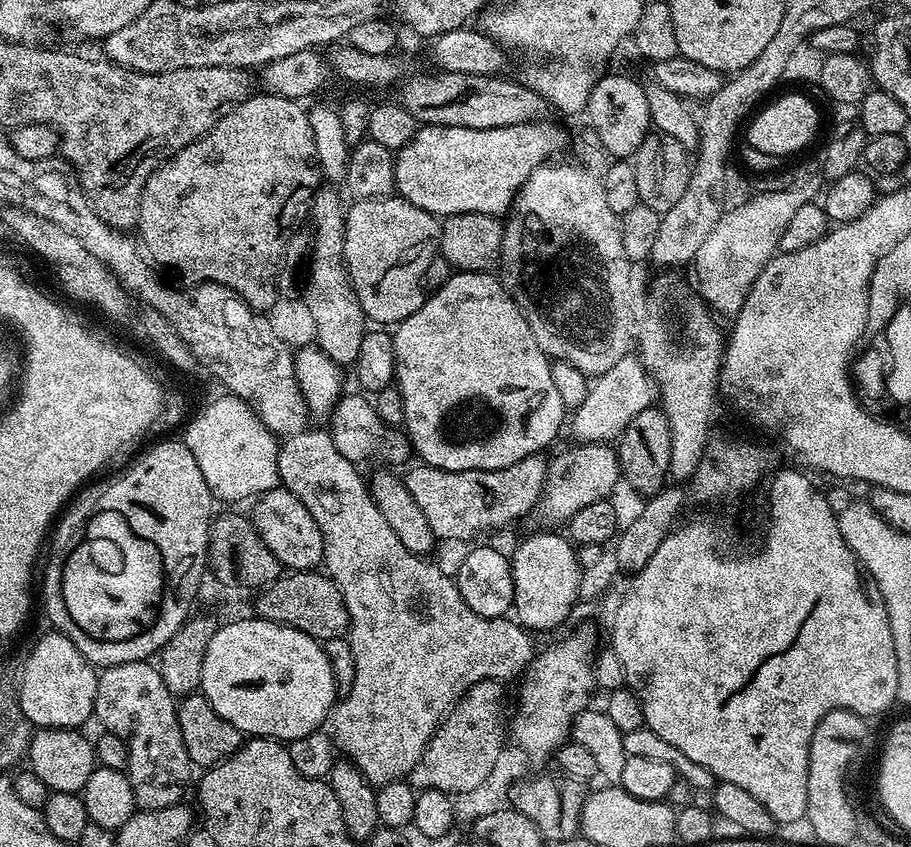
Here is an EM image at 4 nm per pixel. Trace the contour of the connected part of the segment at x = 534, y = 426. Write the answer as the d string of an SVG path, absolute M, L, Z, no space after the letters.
M456 272L446 282L446 286L435 289L425 299L424 305L410 314L394 328L394 350L396 351L396 379L402 402L405 404L403 427L412 442L412 451L425 464L431 468L442 470L498 470L509 468L527 456L543 453L544 447L560 432L560 423L565 423L566 409L562 398L558 398L558 386L554 386L552 366L549 357L538 346L526 318L520 308L512 301L512 297L500 283L495 275L486 272Z

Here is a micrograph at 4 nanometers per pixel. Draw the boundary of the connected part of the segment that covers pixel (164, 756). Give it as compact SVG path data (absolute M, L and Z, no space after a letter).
M148 660L115 664L97 675L94 716L104 723L103 731L118 734L126 742L126 771L139 811L162 810L185 799L190 761L178 726L177 707L166 682L162 682L159 667Z

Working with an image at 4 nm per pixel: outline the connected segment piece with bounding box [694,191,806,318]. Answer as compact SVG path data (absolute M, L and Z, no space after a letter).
M793 191L756 194L752 198L737 208L721 211L714 230L706 234L706 242L702 242L694 261L695 287L713 313L721 317L738 316L760 272L777 255L786 222L806 202L805 193Z

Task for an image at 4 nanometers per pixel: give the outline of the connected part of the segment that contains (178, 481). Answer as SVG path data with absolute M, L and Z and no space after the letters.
M164 440L154 445L144 457L140 456L131 476L120 480L91 507L95 512L100 512L100 508L116 508L116 512L120 512L120 520L132 520L132 528L136 528L140 536L152 536L165 558L180 552L180 548L184 548L184 552L191 552L196 558L208 547L208 530L214 519L213 494L210 486L206 486L206 478L202 478L202 470L198 470L198 462L194 462L194 454L190 454L187 444L176 440Z

